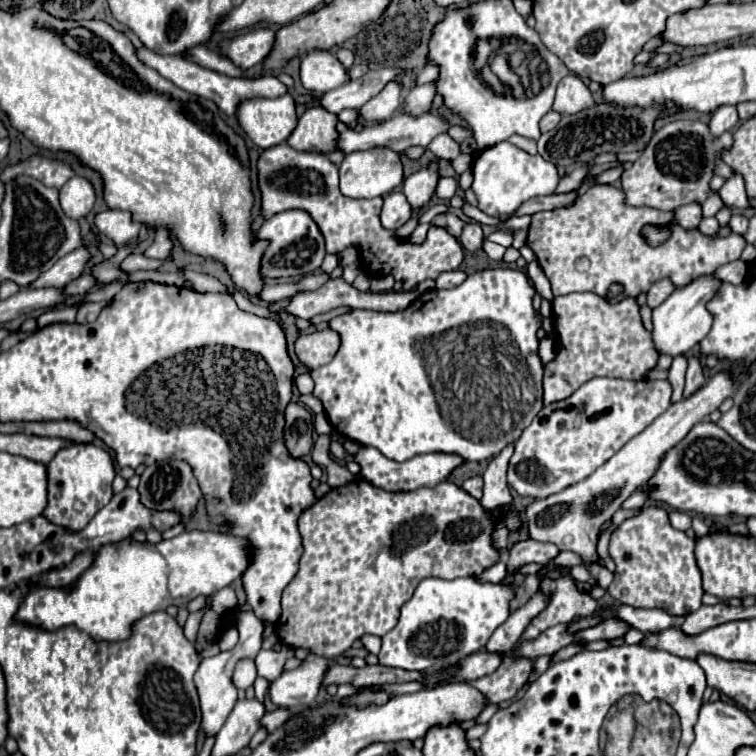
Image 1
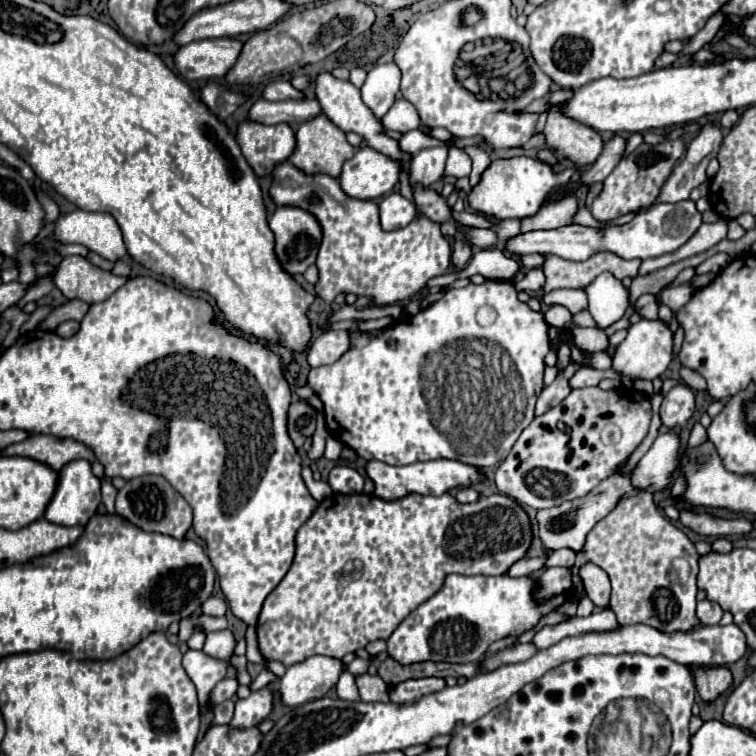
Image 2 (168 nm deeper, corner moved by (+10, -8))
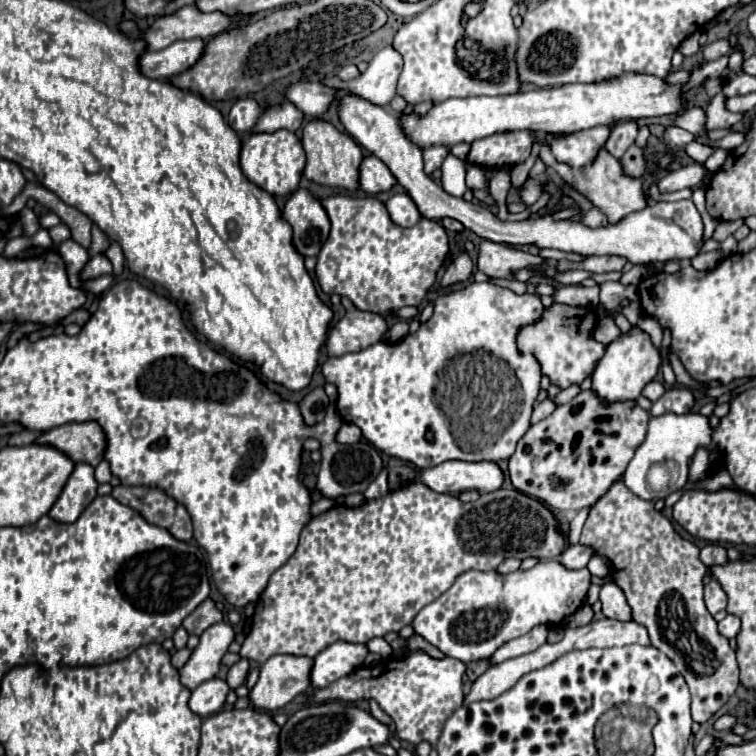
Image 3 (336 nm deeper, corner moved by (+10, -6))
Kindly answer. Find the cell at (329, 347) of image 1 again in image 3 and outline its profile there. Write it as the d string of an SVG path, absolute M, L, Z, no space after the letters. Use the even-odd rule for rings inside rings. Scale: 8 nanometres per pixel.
M342 297L341 303L347 304L346 313L329 333L329 357L339 357L345 353L367 349L369 345L379 343L381 337L387 333L387 323L381 315L359 311L347 297Z

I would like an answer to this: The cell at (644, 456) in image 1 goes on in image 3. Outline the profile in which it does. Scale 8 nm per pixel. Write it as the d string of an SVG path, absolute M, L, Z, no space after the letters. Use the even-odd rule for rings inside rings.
M605 583L599 595L601 603L603 603L603 615L609 619L617 619L617 621L631 621L631 607L625 601L623 591L615 585L615 583Z

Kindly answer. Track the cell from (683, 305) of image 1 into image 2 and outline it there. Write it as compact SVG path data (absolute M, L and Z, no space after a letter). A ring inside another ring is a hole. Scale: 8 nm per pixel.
M641 319L639 323L629 327L629 333L625 341L615 349L613 355L613 369L623 375L623 387L631 387L633 381L629 377L641 377L641 379L655 379L665 373L669 363L673 361L673 331L671 327L661 319Z

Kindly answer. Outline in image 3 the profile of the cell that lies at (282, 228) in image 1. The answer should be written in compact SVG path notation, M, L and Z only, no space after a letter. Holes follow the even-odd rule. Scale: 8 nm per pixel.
M297 189L285 203L283 219L293 227L293 245L305 257L315 257L329 237L329 217L319 197Z

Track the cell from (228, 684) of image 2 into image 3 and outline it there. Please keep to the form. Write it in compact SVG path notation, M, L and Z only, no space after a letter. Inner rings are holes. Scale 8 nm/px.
M217 677L209 679L191 693L189 707L193 713L201 717L209 717L211 713L217 713L223 709L227 693L229 693L229 685L223 679L217 679Z

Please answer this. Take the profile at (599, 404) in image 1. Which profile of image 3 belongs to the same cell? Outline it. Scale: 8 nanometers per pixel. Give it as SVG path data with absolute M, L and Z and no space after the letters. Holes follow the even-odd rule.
M583 391L571 403L557 407L541 423L529 427L529 431L519 439L517 449L509 459L511 483L517 491L539 499L553 509L579 511L591 507L609 491L613 481L617 481L617 477L625 473L625 467L633 457L633 447L637 447L637 443L645 439L647 421L649 413L635 401L605 405L603 399L597 399L597 395L593 395L593 391Z

